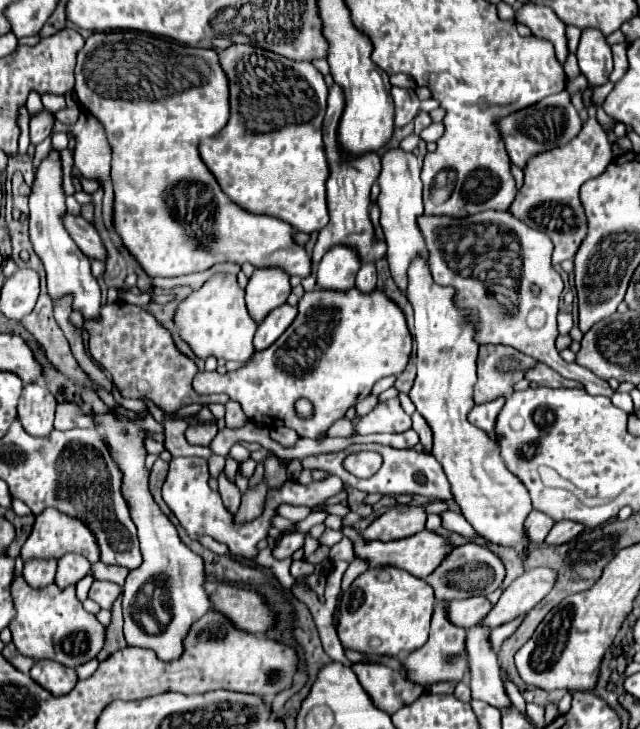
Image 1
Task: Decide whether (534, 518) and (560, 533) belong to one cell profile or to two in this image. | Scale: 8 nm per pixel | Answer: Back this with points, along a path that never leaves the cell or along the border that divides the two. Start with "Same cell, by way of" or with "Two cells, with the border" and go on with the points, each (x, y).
Two cells, with the border (543, 545), (544, 540), (548, 535), (548, 532), (550, 532), (555, 522)

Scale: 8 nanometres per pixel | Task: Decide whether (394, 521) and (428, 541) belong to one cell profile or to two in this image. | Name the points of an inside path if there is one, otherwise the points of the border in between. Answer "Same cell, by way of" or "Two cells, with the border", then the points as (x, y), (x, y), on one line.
Two cells, with the border (363, 534), (364, 538), (370, 540), (389, 542), (409, 538), (425, 529)

